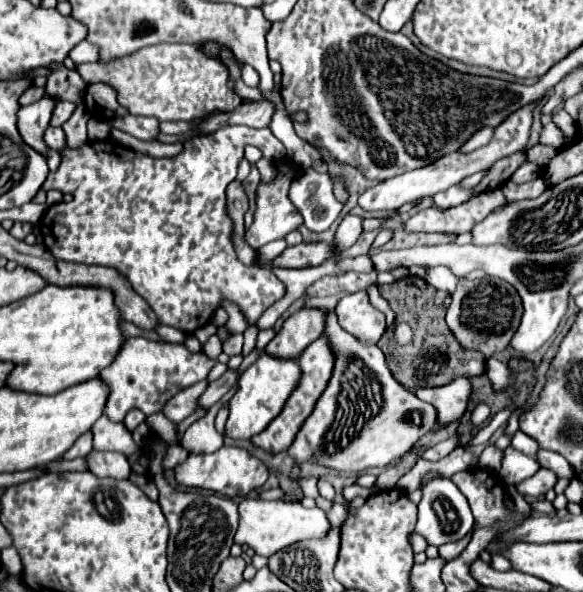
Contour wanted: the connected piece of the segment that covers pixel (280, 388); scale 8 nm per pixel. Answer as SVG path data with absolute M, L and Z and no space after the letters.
M263 352L239 378L237 392L229 402L229 418L225 424L225 436L233 440L249 440L263 432L273 418L279 416L287 398L301 380L301 368L297 360L281 360Z

